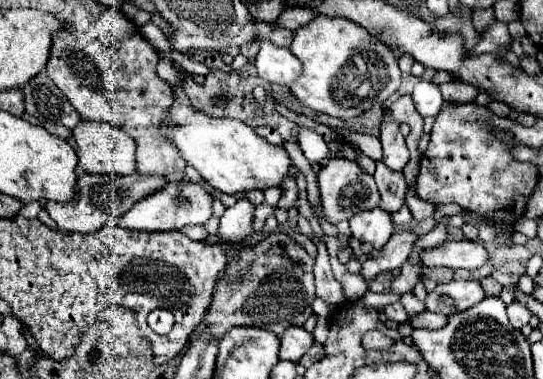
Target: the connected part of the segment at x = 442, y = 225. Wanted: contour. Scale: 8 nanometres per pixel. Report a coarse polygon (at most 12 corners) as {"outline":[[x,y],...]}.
{"outline":[[444,216],[432,232],[418,240],[410,254],[418,262],[422,248],[436,248],[448,238],[450,220]]}

